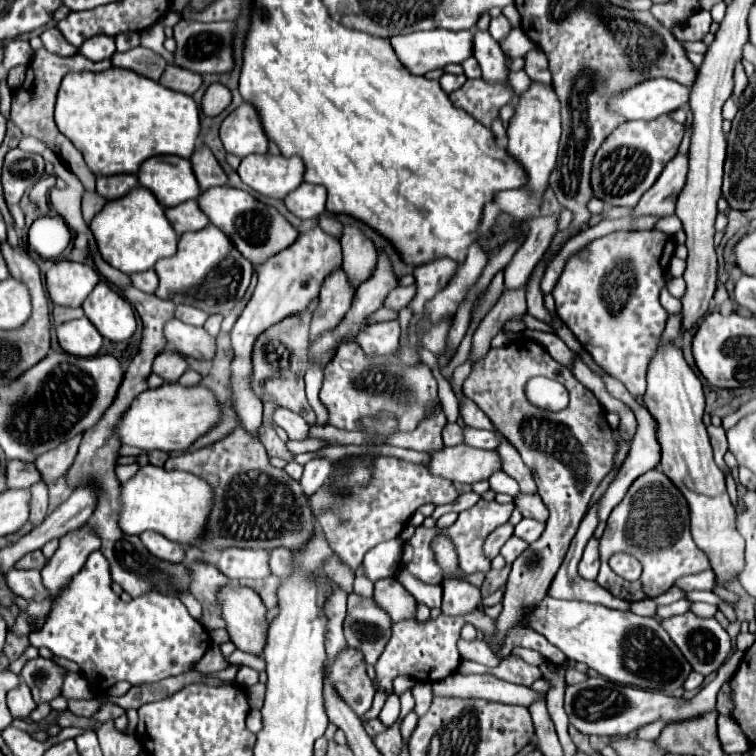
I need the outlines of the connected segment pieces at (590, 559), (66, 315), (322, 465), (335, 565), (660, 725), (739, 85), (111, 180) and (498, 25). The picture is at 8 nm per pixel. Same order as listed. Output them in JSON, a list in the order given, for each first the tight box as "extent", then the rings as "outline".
[{"extent":[579,538,599,580],"outline":[[[591,538],[587,548],[585,548],[585,552],[583,552],[583,558],[579,562],[579,574],[585,580],[595,580],[597,578],[597,572],[599,572],[599,552],[597,552],[597,546],[599,546],[599,542],[595,538]]]},{"extent":[53,306,83,324],"outline":[[[59,306],[53,308],[53,322],[55,324],[67,322],[67,320],[75,320],[75,318],[81,318],[81,316],[83,316],[81,308],[59,308]]]},{"extent":[299,460,331,498],"outline":[[[309,460],[305,464],[305,472],[299,480],[301,490],[307,498],[311,498],[329,478],[331,474],[331,462],[329,460]]]},{"extent":[325,558,353,594],"outline":[[[333,558],[327,566],[325,566],[325,570],[329,572],[329,576],[333,578],[333,582],[341,588],[341,590],[345,590],[347,594],[351,594],[353,592],[353,572],[351,570],[347,570],[345,566],[343,566],[343,562],[339,562],[339,558]]]},{"extent":[637,720,665,740],"outline":[[[655,720],[655,722],[647,724],[647,726],[643,726],[643,728],[637,732],[637,736],[643,738],[643,740],[651,740],[651,738],[659,736],[663,728],[665,728],[665,722],[663,722],[663,720]]]},{"extent":[733,62,747,98],"outline":[[[737,62],[737,66],[735,66],[735,90],[733,90],[733,98],[737,98],[745,90],[745,86],[747,86],[747,74],[745,74],[741,62]]]},{"extent":[97,174,137,200],"outline":[[[117,174],[117,176],[99,176],[97,178],[97,192],[107,200],[115,200],[125,196],[131,188],[135,188],[137,176],[135,174]]]},{"extent":[489,14,511,42],"outline":[[[499,14],[499,16],[495,16],[495,18],[491,20],[489,32],[491,32],[491,36],[493,36],[497,42],[501,42],[503,38],[509,36],[509,32],[511,32],[511,22],[509,22],[503,14]]]}]

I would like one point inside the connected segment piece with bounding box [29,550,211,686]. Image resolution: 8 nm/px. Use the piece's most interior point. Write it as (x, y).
(147, 639)

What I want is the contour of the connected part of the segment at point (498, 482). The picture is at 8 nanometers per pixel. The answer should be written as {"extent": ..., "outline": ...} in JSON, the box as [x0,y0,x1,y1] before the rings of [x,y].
{"extent":[489,470,519,496],"outline":[[[501,470],[497,474],[493,474],[493,478],[489,478],[489,484],[495,492],[503,492],[503,494],[511,494],[511,496],[515,496],[519,492],[519,484]]]}

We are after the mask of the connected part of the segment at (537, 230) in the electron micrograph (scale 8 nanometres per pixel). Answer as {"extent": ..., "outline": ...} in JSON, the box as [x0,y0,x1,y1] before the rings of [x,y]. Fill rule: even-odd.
{"extent":[505,216,557,290],"outline":[[[535,216],[529,222],[529,238],[505,268],[505,290],[517,290],[527,284],[533,268],[543,258],[555,232],[557,216]]]}

